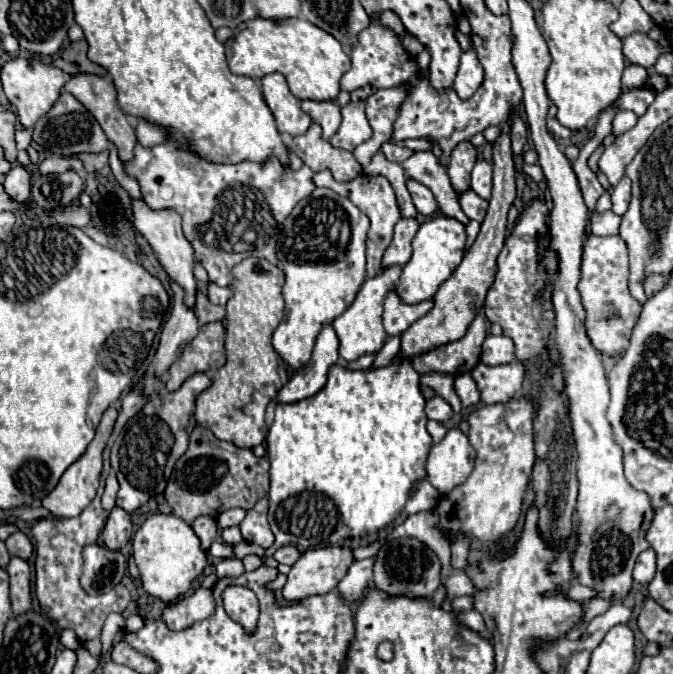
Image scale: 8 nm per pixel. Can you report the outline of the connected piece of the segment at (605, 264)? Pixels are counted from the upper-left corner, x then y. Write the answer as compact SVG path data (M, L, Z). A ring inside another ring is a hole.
M593 234L583 236L583 262L577 290L585 308L585 330L593 348L601 356L621 356L629 346L629 336L639 320L641 304L633 300L627 288L629 258L627 244L619 236L599 238Z

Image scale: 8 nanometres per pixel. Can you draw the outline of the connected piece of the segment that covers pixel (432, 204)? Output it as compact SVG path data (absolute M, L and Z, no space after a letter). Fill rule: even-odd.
M407 180L407 188L411 192L413 204L415 204L415 208L417 208L419 214L423 214L423 216L429 218L429 216L433 216L437 212L435 196L433 196L433 192L427 186L423 186L419 182L413 182L413 180Z

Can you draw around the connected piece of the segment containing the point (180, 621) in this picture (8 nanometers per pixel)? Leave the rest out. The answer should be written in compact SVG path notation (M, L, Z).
M197 588L191 596L169 604L162 614L169 630L185 630L191 624L209 618L215 612L213 592L205 588Z

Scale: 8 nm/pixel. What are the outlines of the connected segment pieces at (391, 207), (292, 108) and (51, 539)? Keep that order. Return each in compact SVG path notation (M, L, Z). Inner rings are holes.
M324 170L315 173L313 182L316 187L331 188L339 196L347 196L363 214L369 216L371 228L369 228L369 236L367 236L367 276L373 278L381 270L381 258L383 258L387 246L391 244L395 224L401 220L401 212L399 212L399 206L397 206L397 200L395 200L395 192L393 192L389 180L385 176L365 176L365 174L361 174L355 180L341 184L341 182L337 182L333 178L329 170Z
M267 74L261 78L261 86L265 102L275 116L277 130L291 136L307 132L311 118L301 110L301 102L291 94L283 74Z
M139 384L133 386L133 390L123 398L121 402L121 410L115 422L112 434L103 451L103 470L100 478L100 486L93 502L77 516L77 518L43 518L39 520L33 528L31 534L37 542L37 560L35 560L35 594L41 606L41 612L45 616L49 616L51 620L55 620L61 628L71 628L77 638L79 644L83 648L87 648L93 656L101 654L101 628L105 622L105 616L115 610L115 612L123 612L129 604L129 590L123 584L117 584L109 590L97 596L89 596L81 584L79 584L79 576L81 576L81 550L85 544L95 544L99 538L99 532L105 526L105 520L109 516L109 512L105 512L101 508L101 496L104 492L105 480L110 472L110 453L111 448L120 435L123 434L127 422L131 416L135 416L135 412L139 412L139 408L145 404L145 396L141 394Z

